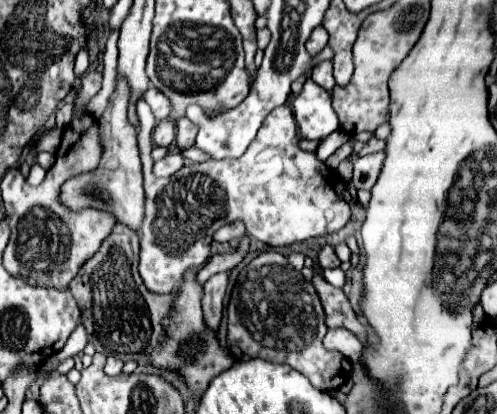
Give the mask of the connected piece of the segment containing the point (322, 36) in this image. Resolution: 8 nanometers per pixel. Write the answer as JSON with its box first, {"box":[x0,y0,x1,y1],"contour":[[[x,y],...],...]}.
{"box":[306,26,328,56],"contour":[[[318,26],[318,28],[314,28],[314,32],[310,34],[310,38],[308,38],[308,42],[306,42],[306,50],[308,50],[310,56],[316,56],[326,44],[328,44],[328,32],[326,32],[322,26]]]}

